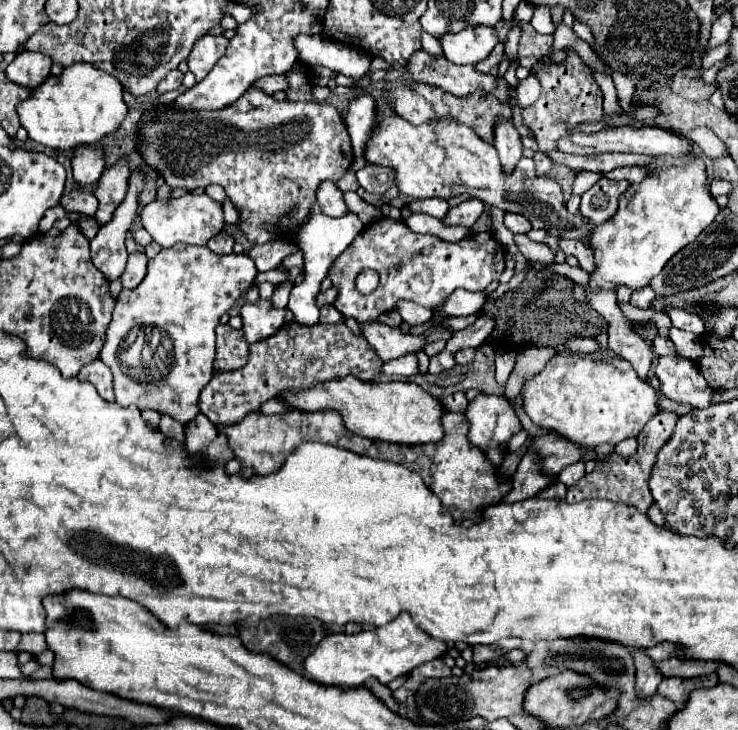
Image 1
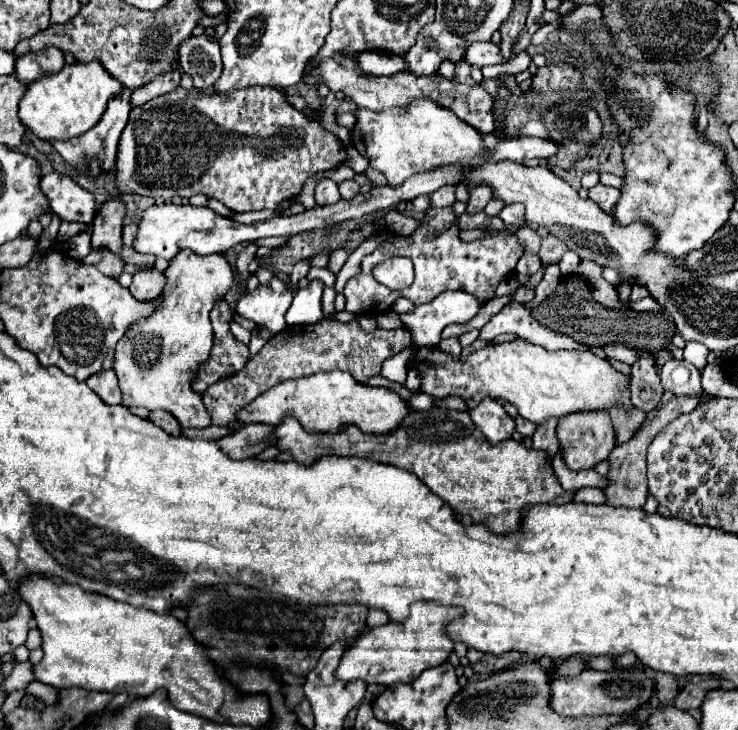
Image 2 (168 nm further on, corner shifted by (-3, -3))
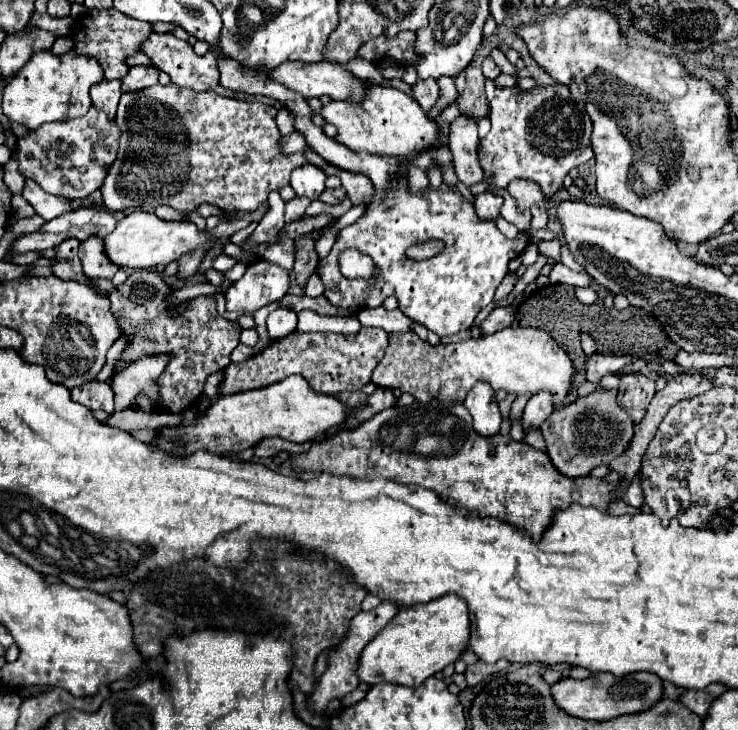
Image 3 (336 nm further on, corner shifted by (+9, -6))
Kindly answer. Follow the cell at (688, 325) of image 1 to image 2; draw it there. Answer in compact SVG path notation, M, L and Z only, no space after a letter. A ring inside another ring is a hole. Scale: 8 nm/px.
M646 297L646 299L636 301L636 303L632 303L632 301L626 301L626 303L630 303L630 307L636 311L664 311L654 297Z

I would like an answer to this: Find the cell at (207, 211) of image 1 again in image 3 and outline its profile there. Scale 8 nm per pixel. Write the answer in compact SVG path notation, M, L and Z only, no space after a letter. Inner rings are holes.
M136 210L128 216L124 216L114 232L110 232L104 238L104 252L108 260L116 266L126 266L126 268L152 268L158 264L170 264L178 260L182 254L198 248L200 244L208 242L208 236L198 232L198 228L192 222L166 222L160 220L152 212Z

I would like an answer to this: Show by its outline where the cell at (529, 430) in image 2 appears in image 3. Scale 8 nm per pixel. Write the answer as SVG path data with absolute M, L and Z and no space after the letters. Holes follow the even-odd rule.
M521 395L518 396L515 401L512 403L511 411L510 411L510 420L512 423L517 422L521 419L524 407L530 396Z

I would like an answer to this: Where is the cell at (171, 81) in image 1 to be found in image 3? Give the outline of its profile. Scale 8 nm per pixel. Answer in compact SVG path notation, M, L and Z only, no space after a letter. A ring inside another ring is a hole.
M132 66L122 78L122 92L132 92L158 84L158 70L152 66Z

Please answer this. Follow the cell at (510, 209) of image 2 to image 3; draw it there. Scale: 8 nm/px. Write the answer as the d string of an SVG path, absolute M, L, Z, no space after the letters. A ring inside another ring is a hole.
M486 190L486 192L482 192L482 194L478 194L478 196L474 198L474 210L476 210L476 214L478 214L482 220L496 220L496 218L500 216L498 210L500 210L502 202L504 202L502 196L490 194L490 192Z

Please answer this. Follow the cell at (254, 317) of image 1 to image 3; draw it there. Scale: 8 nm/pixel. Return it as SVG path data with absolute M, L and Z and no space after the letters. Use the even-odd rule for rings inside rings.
M256 260L254 264L248 264L244 276L238 282L230 284L228 294L224 294L226 310L254 314L266 304L280 302L288 292L288 286L288 270L266 260Z

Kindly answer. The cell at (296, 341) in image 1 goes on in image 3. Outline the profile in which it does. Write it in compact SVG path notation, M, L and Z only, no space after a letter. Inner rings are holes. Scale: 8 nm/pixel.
M362 328L358 334L332 334L332 332L304 332L304 334L288 334L286 338L274 340L264 352L254 354L252 358L230 364L224 372L226 378L222 382L220 394L236 394L246 390L264 388L284 380L286 376L300 374L306 378L310 388L320 394L334 396L338 392L360 390L370 382L372 370L382 360L384 350L388 346L388 334L380 328Z

